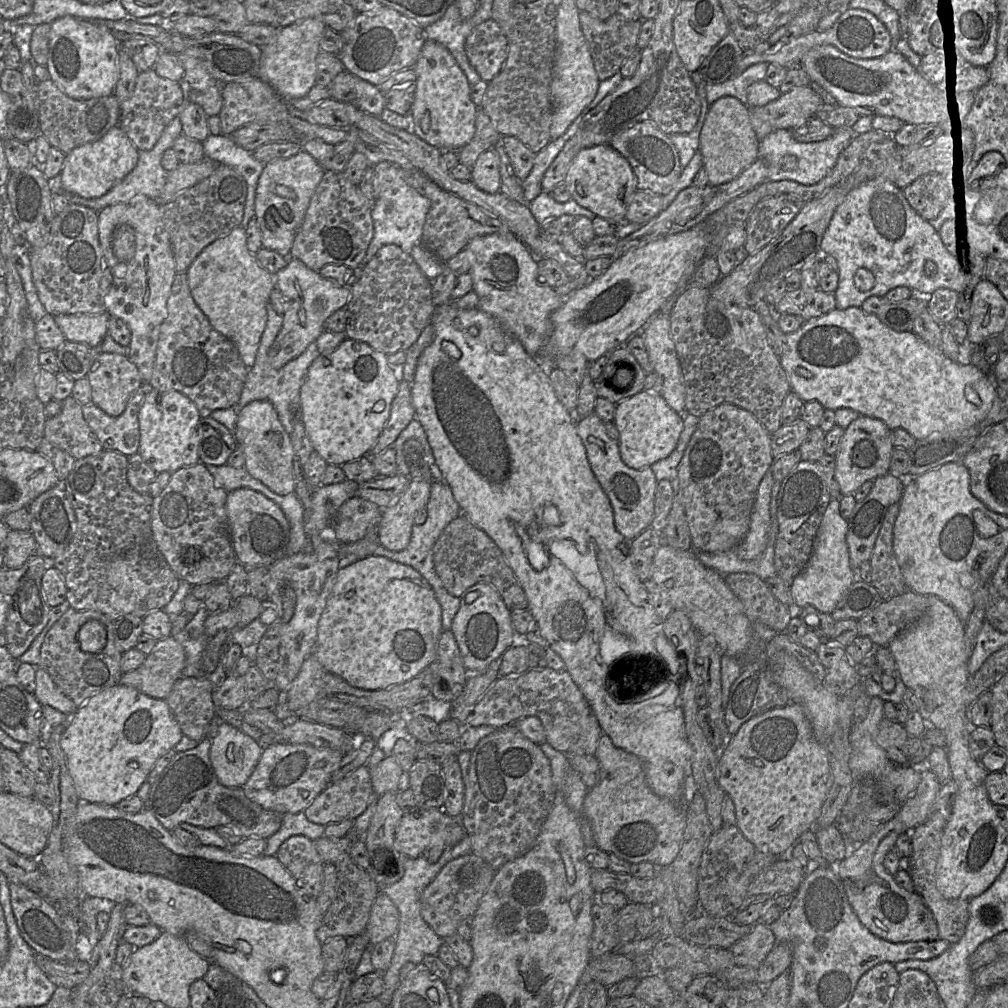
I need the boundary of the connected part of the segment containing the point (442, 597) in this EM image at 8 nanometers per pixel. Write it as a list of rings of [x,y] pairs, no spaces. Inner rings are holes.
[[[431,482],[430,497],[426,505],[427,518],[421,525],[414,524],[412,527],[411,539],[408,546],[402,551],[391,551],[381,544],[374,551],[373,555],[383,556],[392,561],[411,566],[418,571],[431,585],[436,598],[441,606],[442,629],[450,630],[453,619],[460,607],[460,598],[454,597],[445,589],[442,581],[437,575],[433,562],[433,547],[443,532],[444,528],[459,515],[462,514],[459,504],[454,499],[452,490],[446,482]]]

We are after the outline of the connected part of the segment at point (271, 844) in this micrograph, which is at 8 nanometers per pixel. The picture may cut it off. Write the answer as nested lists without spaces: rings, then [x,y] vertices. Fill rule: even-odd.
[[[303,812],[283,814],[279,830],[266,839],[267,845],[263,855],[276,855],[281,844],[291,836],[302,835],[314,841],[325,837],[324,834],[325,826],[310,822]]]

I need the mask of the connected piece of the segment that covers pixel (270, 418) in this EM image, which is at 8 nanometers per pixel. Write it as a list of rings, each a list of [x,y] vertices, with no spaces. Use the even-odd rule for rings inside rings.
[[[268,401],[248,403],[237,415],[234,436],[245,457],[244,468],[255,479],[278,495],[295,493],[293,447],[274,406]]]

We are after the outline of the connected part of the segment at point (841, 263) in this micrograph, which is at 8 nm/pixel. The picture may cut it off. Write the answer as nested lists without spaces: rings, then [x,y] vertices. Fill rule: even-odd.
[[[872,179],[853,188],[837,207],[831,222],[823,236],[820,251],[821,256],[830,255],[838,264],[838,287],[834,292],[836,308],[843,310],[849,307],[860,307],[871,296],[883,297],[895,287],[904,286],[912,291],[912,295],[927,297],[937,289],[950,289],[959,294],[972,294],[975,286],[984,278],[967,270],[959,261],[954,259],[941,245],[937,232],[946,219],[952,219],[955,211],[964,206],[965,196],[944,196],[939,214],[934,220],[924,221],[909,206],[901,189],[885,179]],[[927,261],[936,265],[934,276],[927,276],[924,267]],[[859,268],[870,270],[875,277],[872,289],[861,292],[854,284],[854,276]]]

